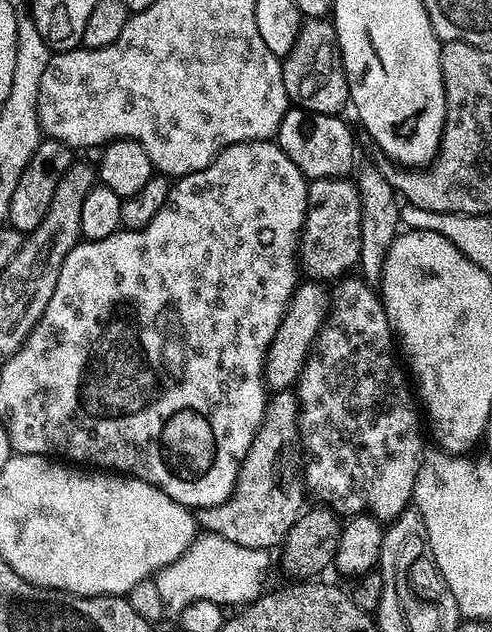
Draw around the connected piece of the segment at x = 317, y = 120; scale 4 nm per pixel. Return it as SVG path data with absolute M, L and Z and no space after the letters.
M293 106L282 117L278 132L280 148L309 179L335 179L349 174L356 159L356 139L340 115L319 115Z

